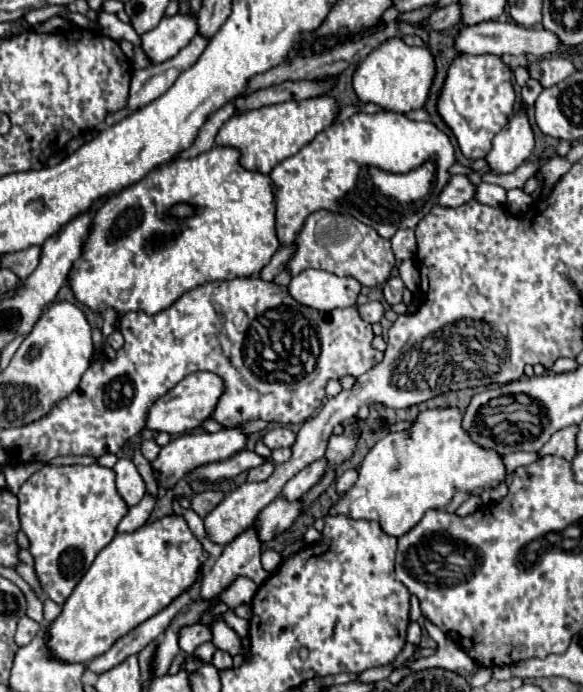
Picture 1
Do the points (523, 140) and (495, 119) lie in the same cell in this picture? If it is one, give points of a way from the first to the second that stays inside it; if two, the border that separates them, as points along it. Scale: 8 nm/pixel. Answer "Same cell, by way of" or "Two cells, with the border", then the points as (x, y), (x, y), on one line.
Two cells, with the border (485, 158), (492, 147), (494, 136), (508, 124), (509, 119), (515, 113)

